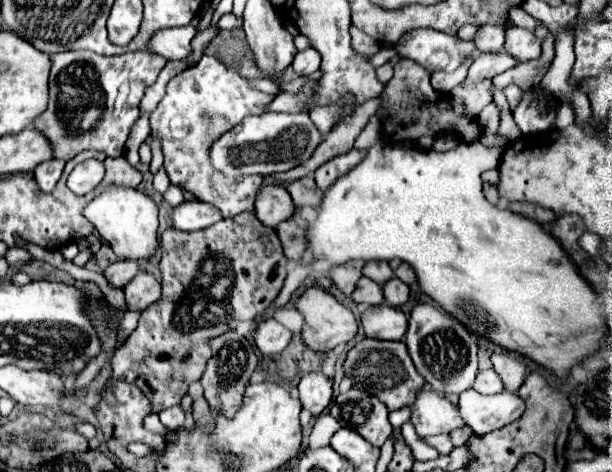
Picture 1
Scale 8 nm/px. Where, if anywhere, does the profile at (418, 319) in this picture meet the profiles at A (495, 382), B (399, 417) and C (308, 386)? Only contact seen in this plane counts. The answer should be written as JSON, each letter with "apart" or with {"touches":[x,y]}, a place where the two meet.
{"A":{"touches":[474,379]},"B":"apart","C":"apart"}

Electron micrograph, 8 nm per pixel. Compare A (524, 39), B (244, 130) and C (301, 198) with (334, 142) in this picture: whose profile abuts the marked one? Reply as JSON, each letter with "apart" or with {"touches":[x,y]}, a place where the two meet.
{"A":"apart","B":{"touches":[298,164]},"C":{"touches":[299,178]}}

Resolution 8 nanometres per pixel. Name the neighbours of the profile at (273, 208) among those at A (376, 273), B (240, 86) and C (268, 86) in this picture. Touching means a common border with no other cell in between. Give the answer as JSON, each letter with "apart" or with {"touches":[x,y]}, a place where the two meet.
{"A":"apart","B":{"touches":[255,197]},"C":"apart"}

